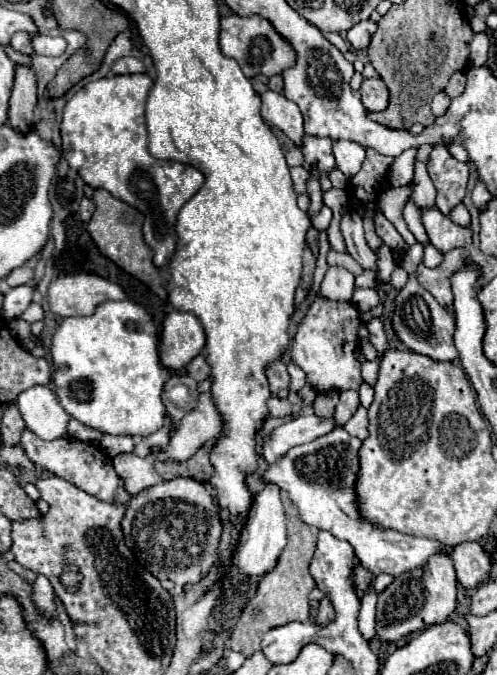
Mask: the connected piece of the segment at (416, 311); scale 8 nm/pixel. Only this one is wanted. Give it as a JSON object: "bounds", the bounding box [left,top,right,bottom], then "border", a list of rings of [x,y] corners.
{"bounds":[390,243,460,363],"border":[[[416,243],[414,247],[408,249],[408,253],[402,259],[402,267],[406,267],[410,277],[408,277],[408,283],[398,291],[398,295],[394,299],[394,311],[392,311],[390,323],[392,323],[396,339],[404,347],[408,347],[410,351],[426,355],[434,361],[452,363],[460,357],[456,347],[454,347],[454,339],[452,339],[452,335],[454,335],[454,317],[444,307],[440,307],[438,301],[414,277],[414,271],[422,261],[422,251],[424,251],[424,247],[420,243]]]}

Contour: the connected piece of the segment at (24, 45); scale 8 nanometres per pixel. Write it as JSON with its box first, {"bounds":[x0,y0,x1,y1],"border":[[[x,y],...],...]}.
{"bounds":[12,33,34,55],"border":[[[16,33],[14,37],[12,37],[12,49],[14,51],[20,51],[20,53],[26,53],[26,55],[32,55],[34,53],[34,49],[32,49],[32,45],[30,45],[30,37],[28,37],[28,33]]]}

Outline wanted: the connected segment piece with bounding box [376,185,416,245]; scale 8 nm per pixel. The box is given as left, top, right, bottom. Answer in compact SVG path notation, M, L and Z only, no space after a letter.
M406 185L406 187L390 187L390 189L386 189L386 191L382 191L378 195L376 209L380 209L384 213L384 217L396 227L396 231L404 237L404 241L408 245L414 245L416 237L410 233L410 229L406 227L404 217L402 217L402 209L404 209L408 197L410 197L410 185Z

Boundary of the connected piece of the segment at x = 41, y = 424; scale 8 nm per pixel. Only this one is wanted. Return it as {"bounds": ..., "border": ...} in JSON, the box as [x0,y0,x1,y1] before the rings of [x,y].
{"bounds":[16,385,70,439],"border":[[[36,385],[22,391],[16,399],[16,405],[24,417],[24,423],[40,439],[58,439],[66,435],[66,423],[70,415],[58,403],[58,397],[52,389]]]}

